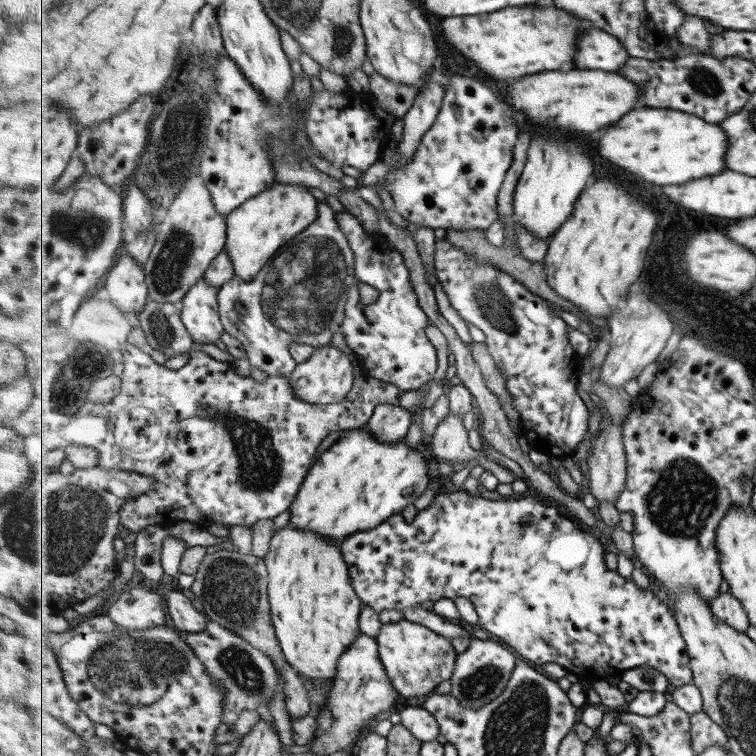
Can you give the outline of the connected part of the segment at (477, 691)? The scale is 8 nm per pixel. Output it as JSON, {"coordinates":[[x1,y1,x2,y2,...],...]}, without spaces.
{"coordinates":[[490,636,487,640,477,640,473,637,467,652,458,656,454,676,451,679,451,693,462,706,467,708,483,708,501,696,510,679,520,657,503,642]]}

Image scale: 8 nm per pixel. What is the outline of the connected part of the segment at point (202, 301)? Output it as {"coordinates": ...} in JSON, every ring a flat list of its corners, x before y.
{"coordinates":[[204,278,192,288,181,302,182,321,197,343,213,344,226,332,219,312,219,288,211,286]]}

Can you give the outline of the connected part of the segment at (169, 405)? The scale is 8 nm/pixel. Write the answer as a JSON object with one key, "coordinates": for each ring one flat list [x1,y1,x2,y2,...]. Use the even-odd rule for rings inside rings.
{"coordinates":[[134,345,125,346,122,351,125,355,125,362,123,363,124,369,121,374,122,377,122,389,121,392,111,401,109,404,97,404,95,402,88,401,85,406,82,406,77,412,71,416,62,414,53,410,51,404,36,405,34,402,28,404,26,411,21,413,16,420,9,422,12,424,12,428,15,434,21,434,26,440,26,447,33,451,38,457,48,457,54,449,66,448,71,445,84,445,97,449,100,452,100,465,107,470,126,470,127,472,138,472,139,474,155,477,156,488,146,492,139,497,131,498,125,507,120,511,122,516,123,526,132,531,135,534,145,530,148,526,163,525,165,522,175,522,175,520,185,520,188,522,202,522,205,526,214,522,223,522,229,527,234,526,250,526,251,524,257,524,259,520,269,520,283,514,285,510,290,510,291,505,294,503,299,490,301,490,302,484,306,480,306,476,310,474,311,467,317,462,317,453,319,452,319,446,323,442,323,438,327,438,331,432,347,431,353,428,361,428,366,425,375,412,375,409,379,407,379,404,397,404,399,407,408,408,413,413,417,410,417,407,421,404,421,391,405,391,401,390,398,386,392,385,391,383,379,380,377,378,365,376,362,372,356,377,354,387,351,389,350,394,347,395,343,402,331,405,317,405,301,401,301,398,297,397,294,393,293,387,291,386,290,379,286,376,271,376,268,375,265,381,257,381,251,377,243,378,239,376,235,370,227,370,227,362,215,360,215,357,209,356,199,348,193,348,189,352,189,359,184,367,177,370,167,369,164,365,158,364,155,360,149,357,149,350,139,349],[191,416,201,416,201,418,209,418,209,420,215,420,217,426,221,426,223,430,217,430,217,438,219,438,219,444,215,444,213,450,207,452,207,456,187,456,187,454,181,454,181,432,177,430,179,422,183,418,191,418]]}

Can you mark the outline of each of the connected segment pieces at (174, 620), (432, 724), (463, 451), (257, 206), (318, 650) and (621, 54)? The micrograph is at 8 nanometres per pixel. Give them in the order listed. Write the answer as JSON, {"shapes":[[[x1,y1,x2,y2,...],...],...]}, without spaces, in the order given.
{"shapes":[[[180,589,171,591,168,597,168,606,169,622,177,632,196,635,206,632,210,623,207,622,207,616,199,612]],[[409,702,399,711,401,722,411,733,415,734,422,743,429,743,437,740,441,735,441,726,438,720,424,706,417,707]],[[451,412,441,422,431,440,432,452,440,461,453,462,463,466,478,462,480,451,469,446,469,432,463,426,460,416]],[[277,183,262,194,246,200,229,214,226,218,226,249,235,265,235,275,251,282,287,242,302,234,318,219,318,202,305,185]],[[290,521,273,533,269,543,266,565,270,572,269,596,271,616,282,645,286,660,303,677,314,680,328,680,337,677,339,659,355,645,361,635,360,618,362,601,355,591,350,568,344,559,341,543,326,538,312,530,299,530,290,526]],[[589,28,583,32,575,56,575,66,581,70,603,70,618,72,618,70,631,58,630,52,603,29]]]}

